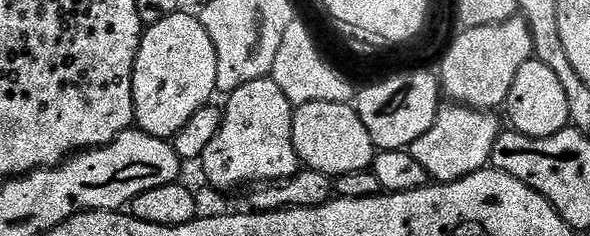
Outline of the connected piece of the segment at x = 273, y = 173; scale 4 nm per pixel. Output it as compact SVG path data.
M271 78L246 82L234 90L223 105L224 124L214 142L206 146L202 157L207 183L211 187L229 190L247 180L283 182L301 171L302 165L292 141L293 104Z

